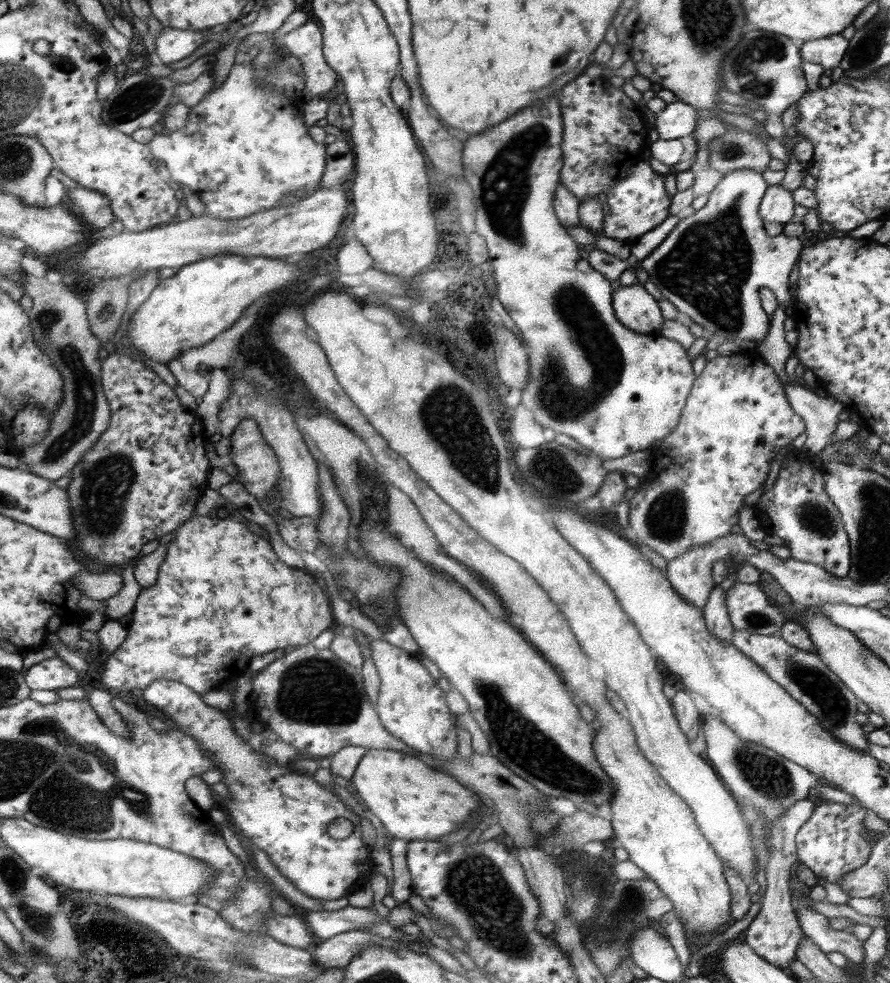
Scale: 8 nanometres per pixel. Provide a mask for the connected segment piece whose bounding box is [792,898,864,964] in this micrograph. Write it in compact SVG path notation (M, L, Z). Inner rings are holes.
M793 899L793 909L797 914L800 928L809 941L814 942L824 954L840 952L852 962L860 964L864 960L863 942L848 930L834 930L829 919L812 910L806 903Z

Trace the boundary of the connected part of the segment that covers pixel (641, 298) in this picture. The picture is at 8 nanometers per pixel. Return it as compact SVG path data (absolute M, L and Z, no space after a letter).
M644 285L621 286L613 292L613 309L620 322L634 333L660 334L664 317L658 301L644 289Z

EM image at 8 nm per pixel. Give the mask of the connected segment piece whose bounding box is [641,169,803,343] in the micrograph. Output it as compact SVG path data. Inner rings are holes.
M734 170L728 174L724 174L722 180L719 184L716 185L716 188L709 194L709 199L707 203L700 209L697 210L694 214L680 219L679 223L673 227L673 230L670 234L662 241L662 243L650 253L647 257L641 260L641 267L646 270L648 273L648 278L656 285L656 288L660 290L661 296L669 300L671 304L676 306L677 310L680 312L684 312L684 314L688 314L693 322L700 324L703 327L703 330L709 336L717 336L728 341L743 341L750 340L754 343L760 343L766 334L768 334L768 328L770 328L770 319L763 309L761 296L759 295L759 291L764 289L770 289L772 293L775 294L777 298L777 302L780 306L783 306L785 310L793 306L793 303L790 299L790 295L788 294L789 290L789 280L790 272L792 272L792 268L794 268L794 264L796 264L799 259L799 254L801 253L801 249L803 248L803 244L798 237L779 237L769 236L763 225L763 220L759 214L759 206L766 192L766 189L769 186L764 181L764 177L762 177L762 173L756 172L754 170Z

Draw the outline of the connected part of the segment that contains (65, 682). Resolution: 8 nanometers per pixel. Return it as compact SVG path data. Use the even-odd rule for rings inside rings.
M57 657L42 660L26 669L25 681L28 688L55 690L74 686L78 682L78 671Z

